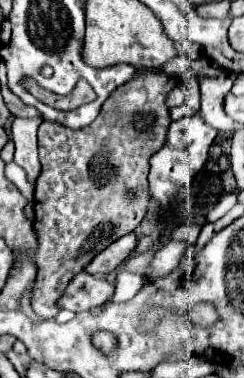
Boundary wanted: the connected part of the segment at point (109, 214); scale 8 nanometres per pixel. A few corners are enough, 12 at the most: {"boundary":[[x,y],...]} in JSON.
{"boundary":[[175,75],[39,127],[33,309],[147,213]]}

